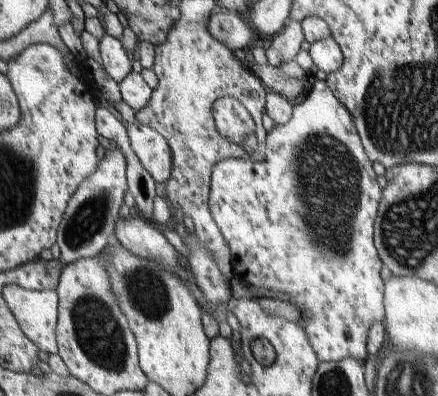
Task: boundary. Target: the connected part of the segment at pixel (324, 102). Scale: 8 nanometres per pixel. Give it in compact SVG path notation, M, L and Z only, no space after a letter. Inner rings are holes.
M316 80L305 98L301 103L294 106L294 113L291 117L291 120L284 125L276 125L273 130L268 132L267 142L261 147L261 152L255 157L252 161L248 161L246 158L231 157L231 160L222 160L217 167L214 168L214 174L212 176L211 182L211 194L210 194L210 211L211 216L214 216L215 222L219 225L229 248L231 249L231 258L233 261L233 270L235 270L235 276L240 281L244 281L247 285L253 286L255 288L267 289L269 291L276 291L285 293L291 298L288 298L289 304L293 304L295 308L299 311L300 320L299 324L303 325L305 332L311 337L311 344L314 344L315 352L318 352L319 360L322 363L326 362L339 362L340 360L345 360L346 358L355 358L355 360L360 360L363 363L367 359L367 336L369 336L369 328L375 324L375 322L384 322L386 319L386 285L383 282L383 276L381 276L381 270L383 270L383 261L382 256L379 256L379 251L377 246L375 246L375 224L377 221L377 212L379 212L379 202L383 198L383 188L379 186L379 180L377 180L377 174L373 170L373 162L369 160L369 154L367 154L366 148L363 146L362 136L359 136L357 132L357 126L355 126L354 116L351 116L351 112L347 110L347 106L343 104L342 100L339 100L338 96L335 96L335 93L329 86L327 82Z

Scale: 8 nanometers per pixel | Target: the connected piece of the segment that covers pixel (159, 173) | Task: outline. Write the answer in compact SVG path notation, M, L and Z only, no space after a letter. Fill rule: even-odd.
M133 122L127 124L129 140L143 166L156 182L166 183L174 171L174 152L163 133L151 126Z

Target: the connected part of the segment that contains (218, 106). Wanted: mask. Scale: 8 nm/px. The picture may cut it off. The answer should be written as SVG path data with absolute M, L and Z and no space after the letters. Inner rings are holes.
M235 98L219 99L215 103L214 119L219 134L236 147L243 148L241 141L245 136L256 136L257 124L254 116L251 116L246 105Z

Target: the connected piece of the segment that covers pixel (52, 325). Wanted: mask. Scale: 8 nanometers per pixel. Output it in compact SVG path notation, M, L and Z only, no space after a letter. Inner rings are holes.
M12 284L4 291L7 304L22 325L23 332L40 350L58 354L58 290L30 291Z

